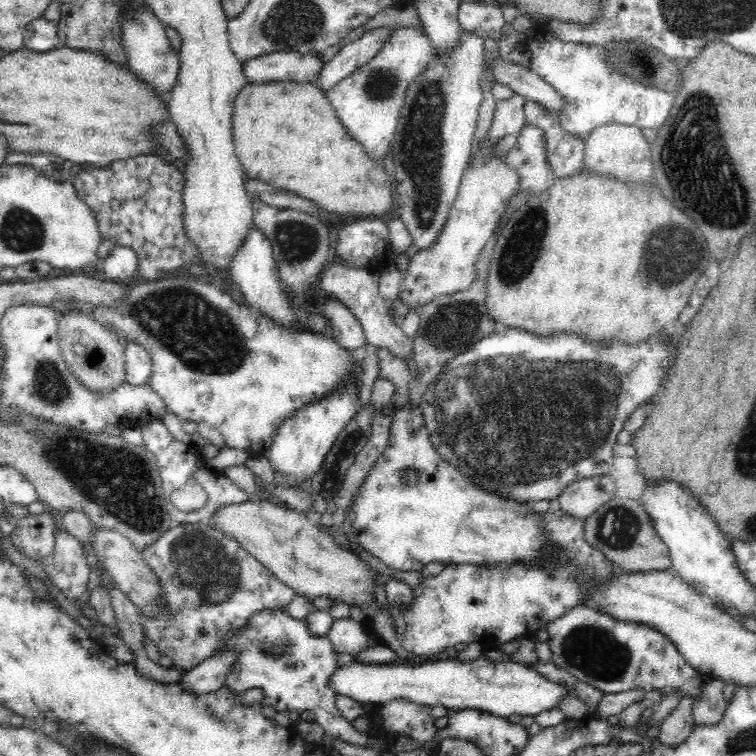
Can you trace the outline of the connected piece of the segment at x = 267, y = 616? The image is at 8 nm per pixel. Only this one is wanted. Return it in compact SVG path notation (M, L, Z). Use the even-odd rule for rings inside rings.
M284 607L258 612L251 617L248 625L236 630L234 636L229 636L229 640L225 641L225 646L219 647L213 656L218 656L220 652L230 652L230 650L237 650L237 660L232 664L232 670L228 672L224 684L228 689L236 691L236 695L244 694L250 688L261 688L264 695L264 706L272 706L276 713L287 712L289 714L296 710L312 711L315 722L334 739L341 738L350 745L372 748L372 739L375 736L356 731L352 723L342 719L336 706L337 694L331 687L331 674L340 666L336 663L337 654L332 647L332 642L328 636L314 636L308 630L304 619L296 620L290 617Z

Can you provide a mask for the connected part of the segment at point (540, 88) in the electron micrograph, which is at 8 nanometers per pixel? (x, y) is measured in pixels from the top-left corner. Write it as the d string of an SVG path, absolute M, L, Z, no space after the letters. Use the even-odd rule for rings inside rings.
M498 55L492 62L491 70L496 83L507 86L516 94L537 102L548 111L560 116L560 112L564 108L562 96L558 94L556 88L528 67L518 65L510 59L504 59Z

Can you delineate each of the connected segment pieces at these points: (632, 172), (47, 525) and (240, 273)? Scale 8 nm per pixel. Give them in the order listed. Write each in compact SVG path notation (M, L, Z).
M606 124L594 128L585 140L583 165L584 168L609 178L630 183L654 183L654 166L650 156L649 144L640 129L624 124Z
M46 509L40 514L19 519L14 531L6 538L24 556L40 562L54 550L57 530L52 511Z
M254 222L251 224L248 236L244 238L244 244L238 248L231 258L229 275L232 282L234 281L240 287L244 305L248 309L252 309L252 312L260 313L260 315L272 319L280 327L288 328L290 326L291 329L292 326L298 324L295 311L291 305L290 295L281 283L277 266L275 266L271 243L260 230L257 230Z

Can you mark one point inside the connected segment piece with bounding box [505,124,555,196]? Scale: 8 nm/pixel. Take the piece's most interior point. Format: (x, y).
(527, 157)

